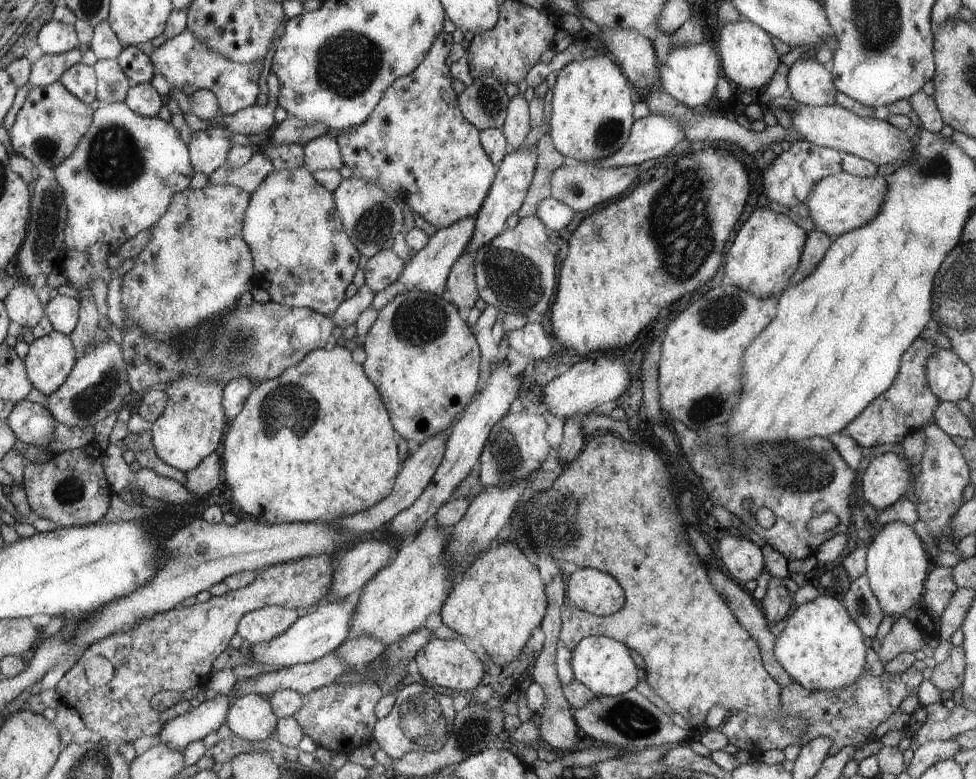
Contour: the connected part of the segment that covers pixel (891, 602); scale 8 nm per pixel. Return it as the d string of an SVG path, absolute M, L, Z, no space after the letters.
M894 520L882 526L879 531L873 532L867 542L867 578L872 593L876 596L879 606L885 616L903 616L920 596L924 589L930 558L924 550L922 538L912 526Z

